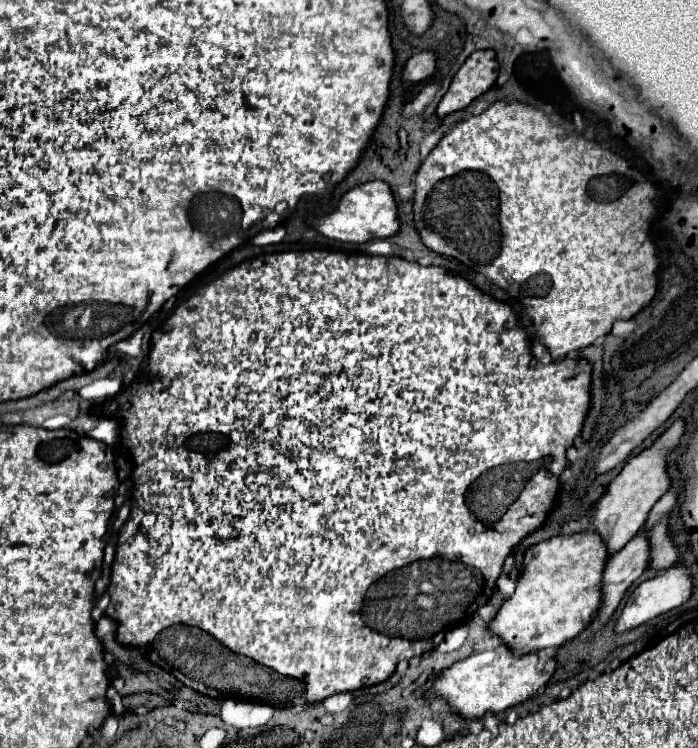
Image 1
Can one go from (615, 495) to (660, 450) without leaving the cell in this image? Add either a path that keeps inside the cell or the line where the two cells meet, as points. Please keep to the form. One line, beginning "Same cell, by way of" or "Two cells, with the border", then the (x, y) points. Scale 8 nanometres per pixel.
Same cell, by way of (644, 479)

